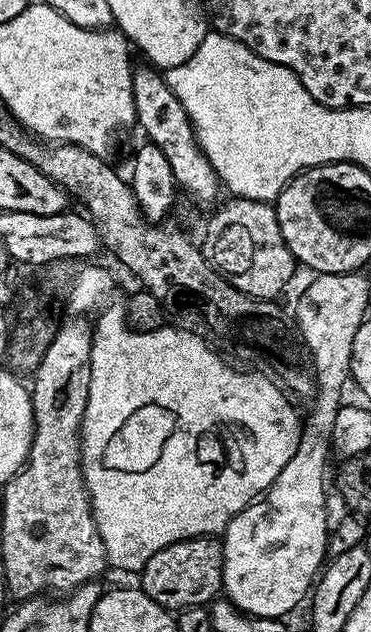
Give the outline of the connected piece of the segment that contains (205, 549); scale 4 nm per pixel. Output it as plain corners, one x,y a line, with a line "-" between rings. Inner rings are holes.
217,537
185,538
160,548
160,552
148,560
140,572
140,589
171,612
189,610
191,606
205,607
223,593
223,564
222,543

